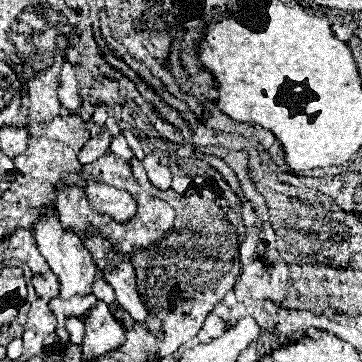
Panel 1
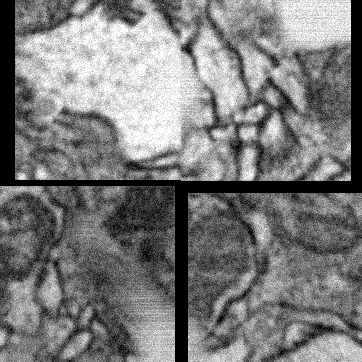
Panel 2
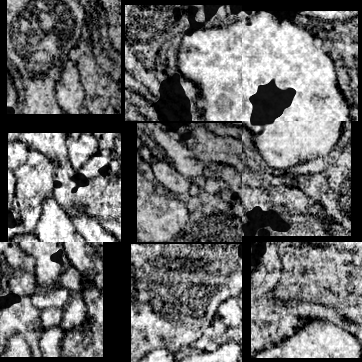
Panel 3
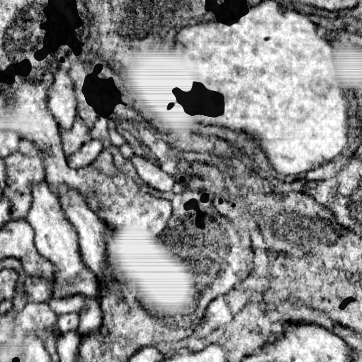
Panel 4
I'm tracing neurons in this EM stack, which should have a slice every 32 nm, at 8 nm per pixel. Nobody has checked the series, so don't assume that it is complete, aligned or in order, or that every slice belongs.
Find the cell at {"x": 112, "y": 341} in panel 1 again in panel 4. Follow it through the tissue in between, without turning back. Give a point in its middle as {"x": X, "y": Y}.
{"x": 90, "y": 316}

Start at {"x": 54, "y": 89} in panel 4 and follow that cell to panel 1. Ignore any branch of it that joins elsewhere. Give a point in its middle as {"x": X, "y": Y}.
{"x": 69, "y": 86}

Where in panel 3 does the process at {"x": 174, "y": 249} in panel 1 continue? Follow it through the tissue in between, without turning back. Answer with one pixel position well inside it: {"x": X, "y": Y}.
{"x": 180, "y": 284}

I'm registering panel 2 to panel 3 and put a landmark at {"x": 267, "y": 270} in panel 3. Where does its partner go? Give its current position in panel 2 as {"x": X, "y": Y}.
{"x": 273, "y": 277}

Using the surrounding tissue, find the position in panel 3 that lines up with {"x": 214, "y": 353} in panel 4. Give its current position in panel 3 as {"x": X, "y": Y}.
{"x": 224, "y": 355}

